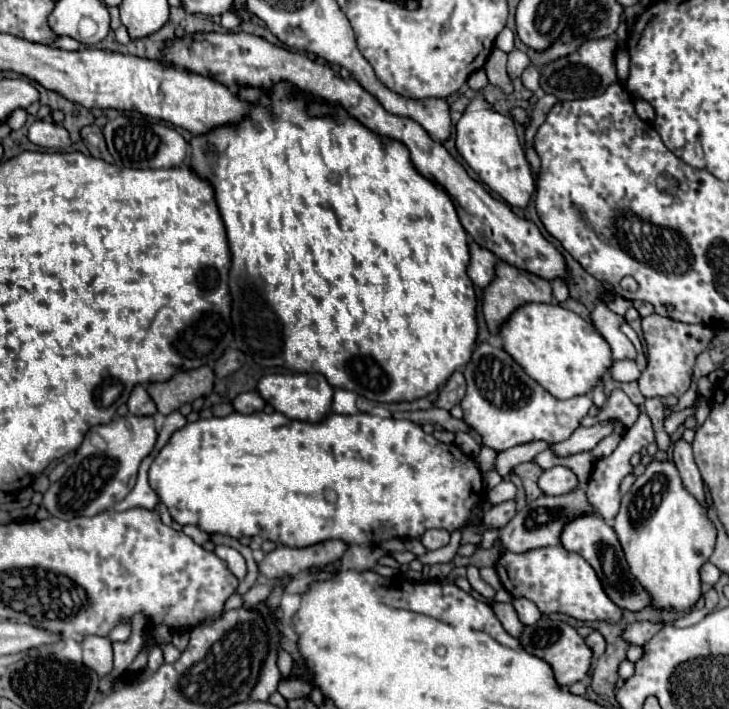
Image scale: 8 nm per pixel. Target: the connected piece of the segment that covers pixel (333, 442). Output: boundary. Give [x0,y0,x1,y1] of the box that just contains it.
[150,411,486,547]

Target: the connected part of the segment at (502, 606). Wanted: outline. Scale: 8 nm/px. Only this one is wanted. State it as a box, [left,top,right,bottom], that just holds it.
[492,603,524,637]

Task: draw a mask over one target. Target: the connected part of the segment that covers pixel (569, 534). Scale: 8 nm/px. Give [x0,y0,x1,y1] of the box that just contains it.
[560,513,650,611]

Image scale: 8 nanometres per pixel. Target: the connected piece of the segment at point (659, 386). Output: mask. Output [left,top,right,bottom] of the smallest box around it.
[638,313,712,397]

